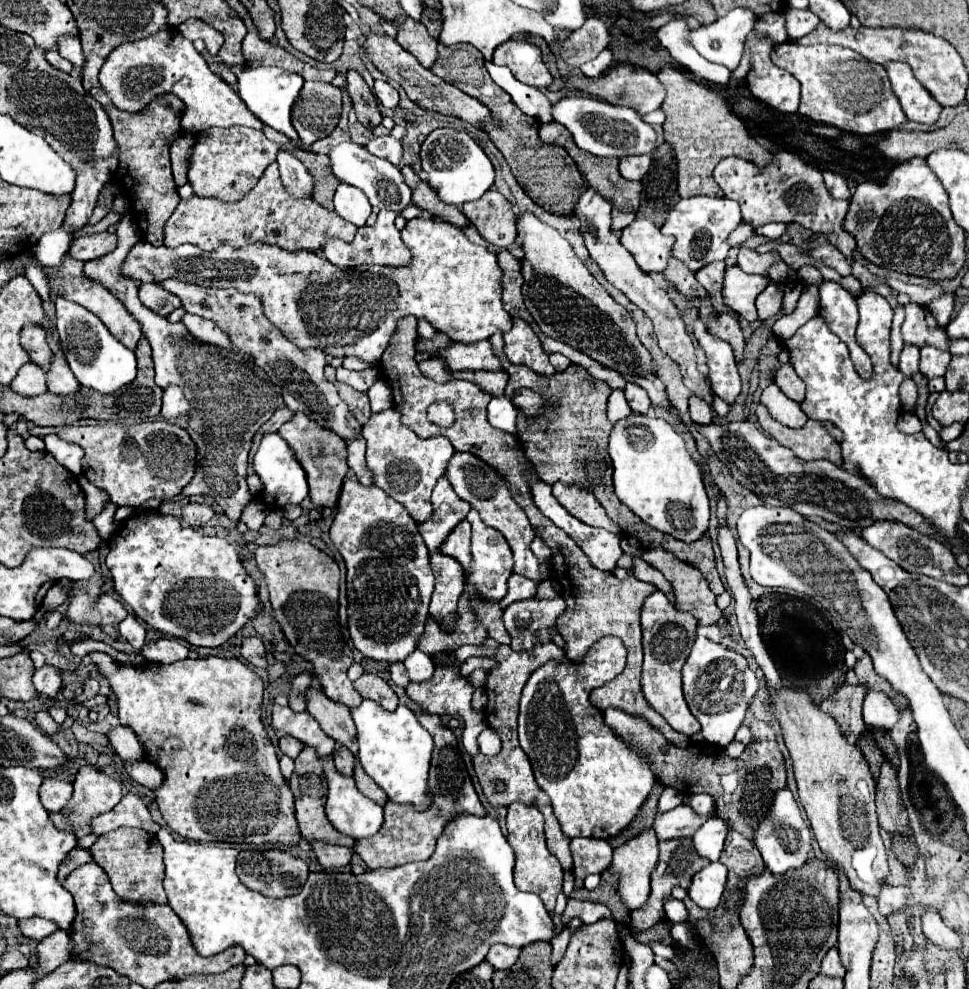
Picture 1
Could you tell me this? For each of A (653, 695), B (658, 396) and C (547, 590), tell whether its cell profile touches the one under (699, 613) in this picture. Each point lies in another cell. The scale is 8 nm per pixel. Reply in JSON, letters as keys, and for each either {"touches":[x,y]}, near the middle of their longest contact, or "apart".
{"A":{"touches":[684,611]},"B":"apart","C":"apart"}

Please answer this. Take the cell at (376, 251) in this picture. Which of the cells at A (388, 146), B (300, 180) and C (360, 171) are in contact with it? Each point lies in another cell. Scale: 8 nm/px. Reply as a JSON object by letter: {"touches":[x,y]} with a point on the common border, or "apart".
{"A":"apart","B":"apart","C":{"touches":[388,209]}}

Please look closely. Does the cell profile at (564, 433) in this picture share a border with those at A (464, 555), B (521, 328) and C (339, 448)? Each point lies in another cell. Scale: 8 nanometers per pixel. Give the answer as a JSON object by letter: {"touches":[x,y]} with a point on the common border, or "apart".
{"A":"apart","B":{"touches":[520,363]},"C":"apart"}

